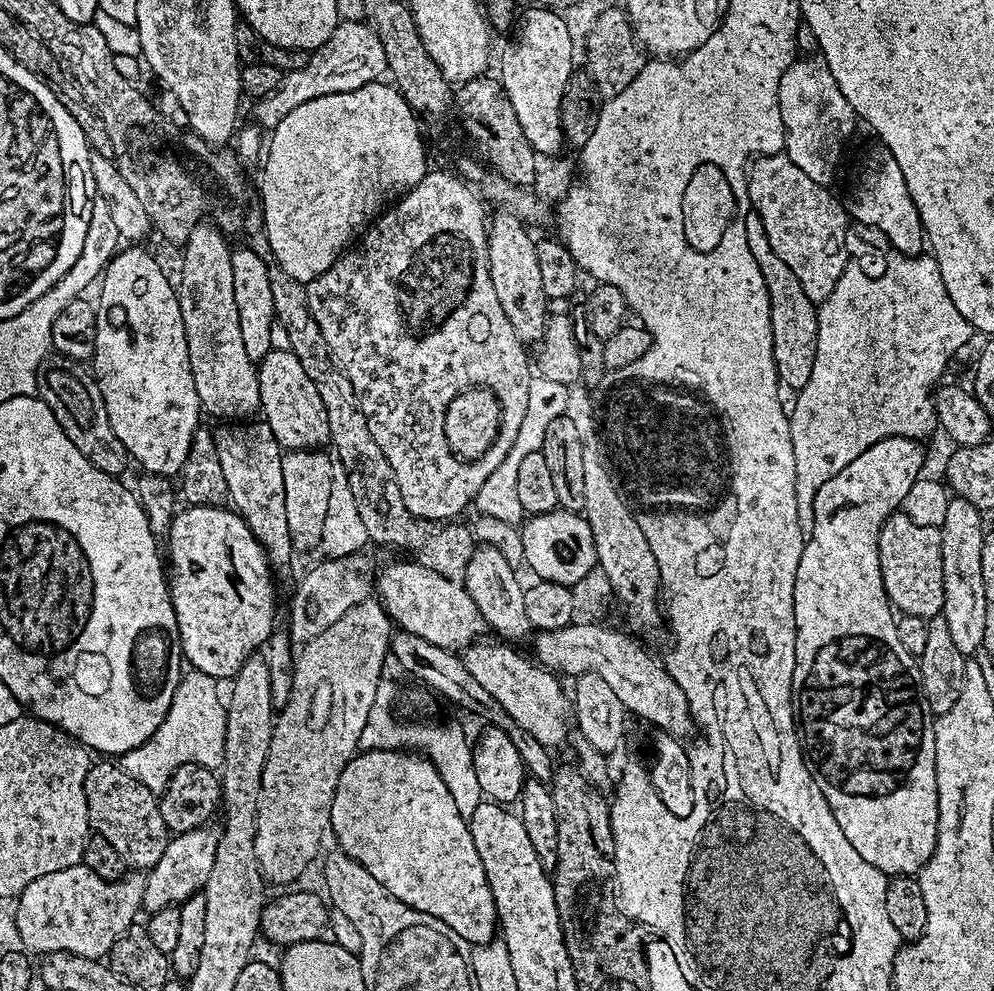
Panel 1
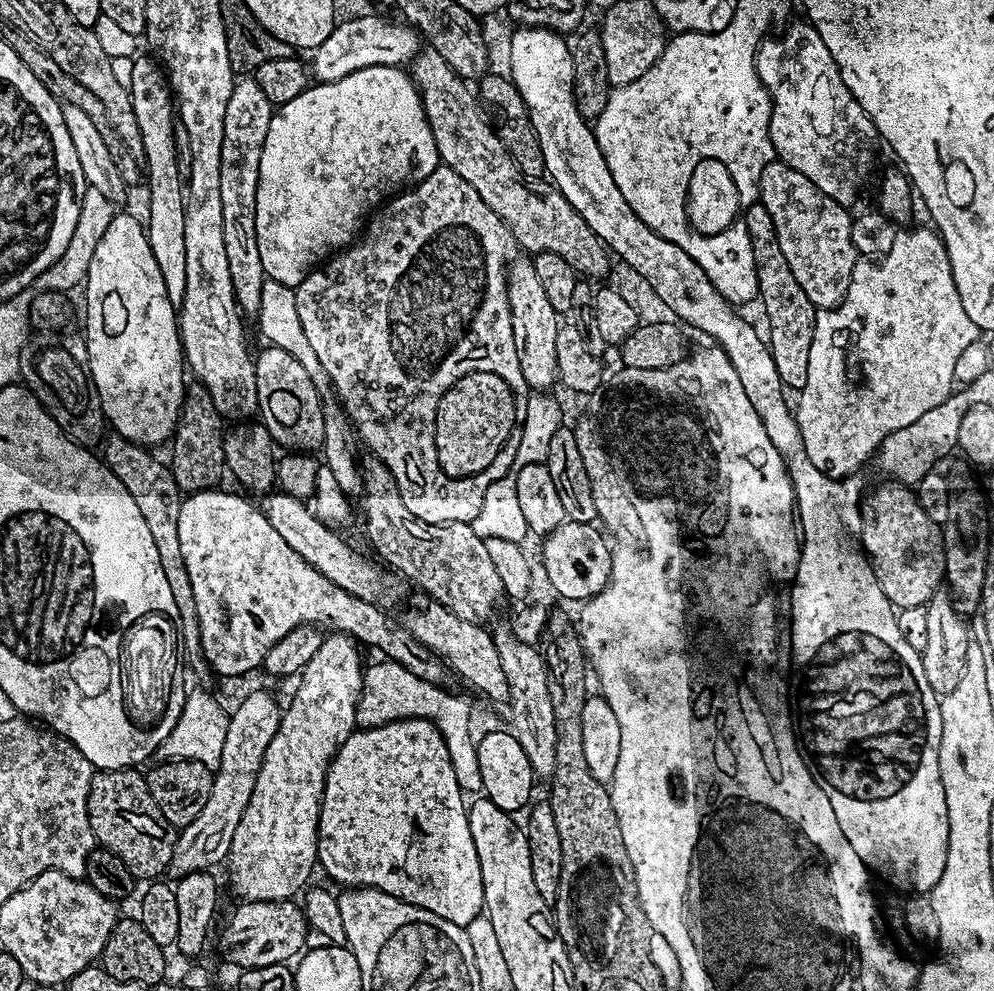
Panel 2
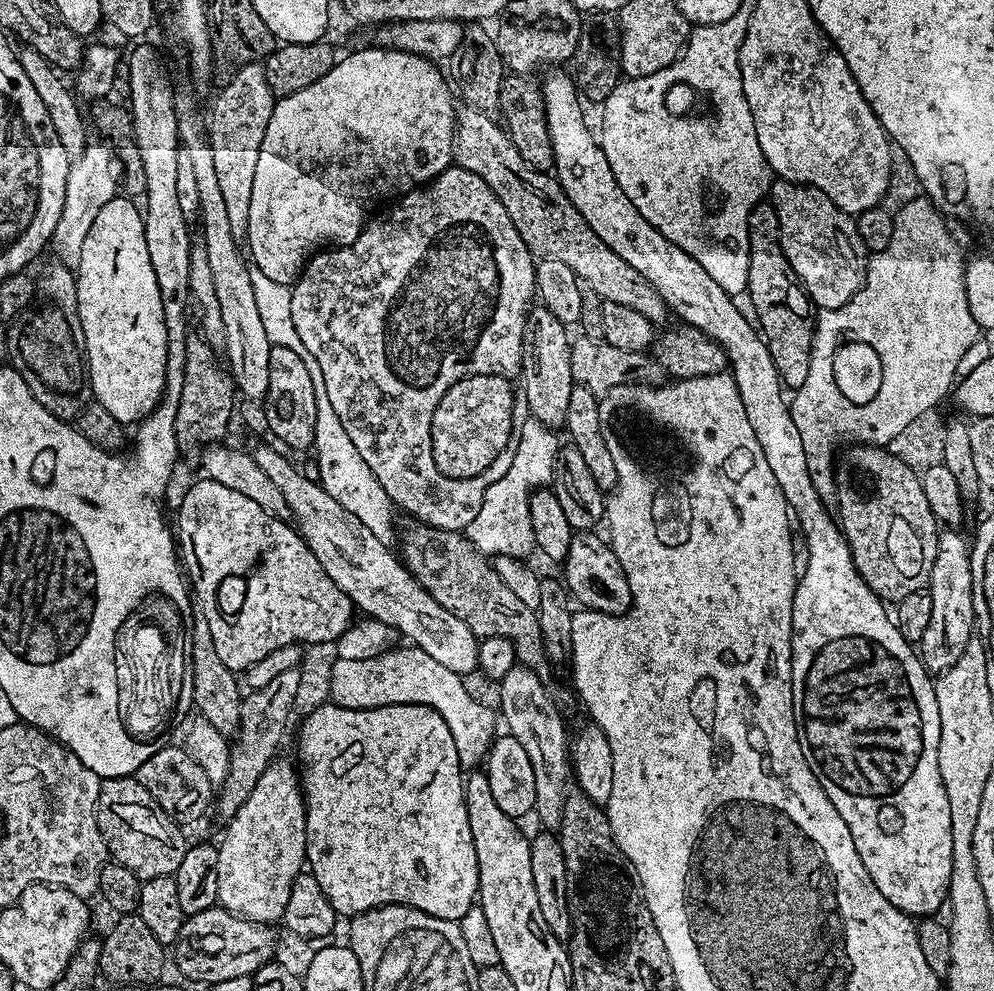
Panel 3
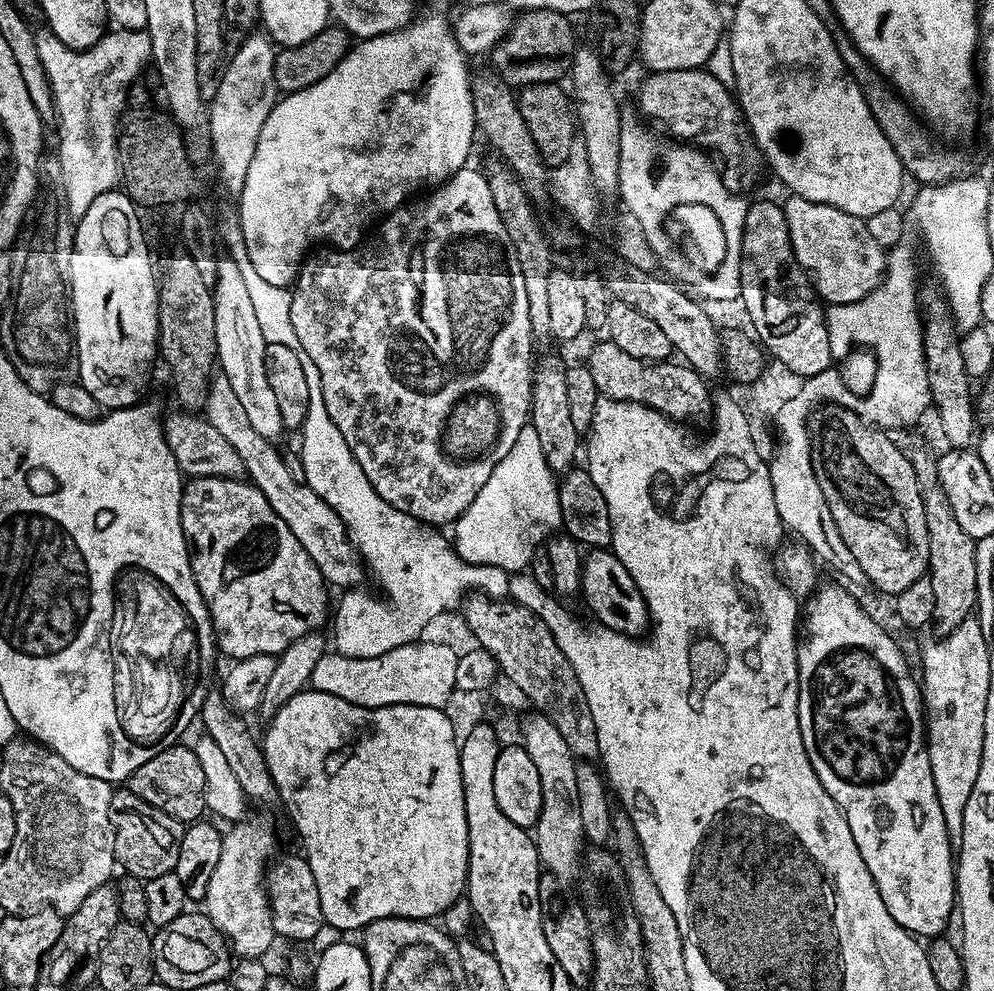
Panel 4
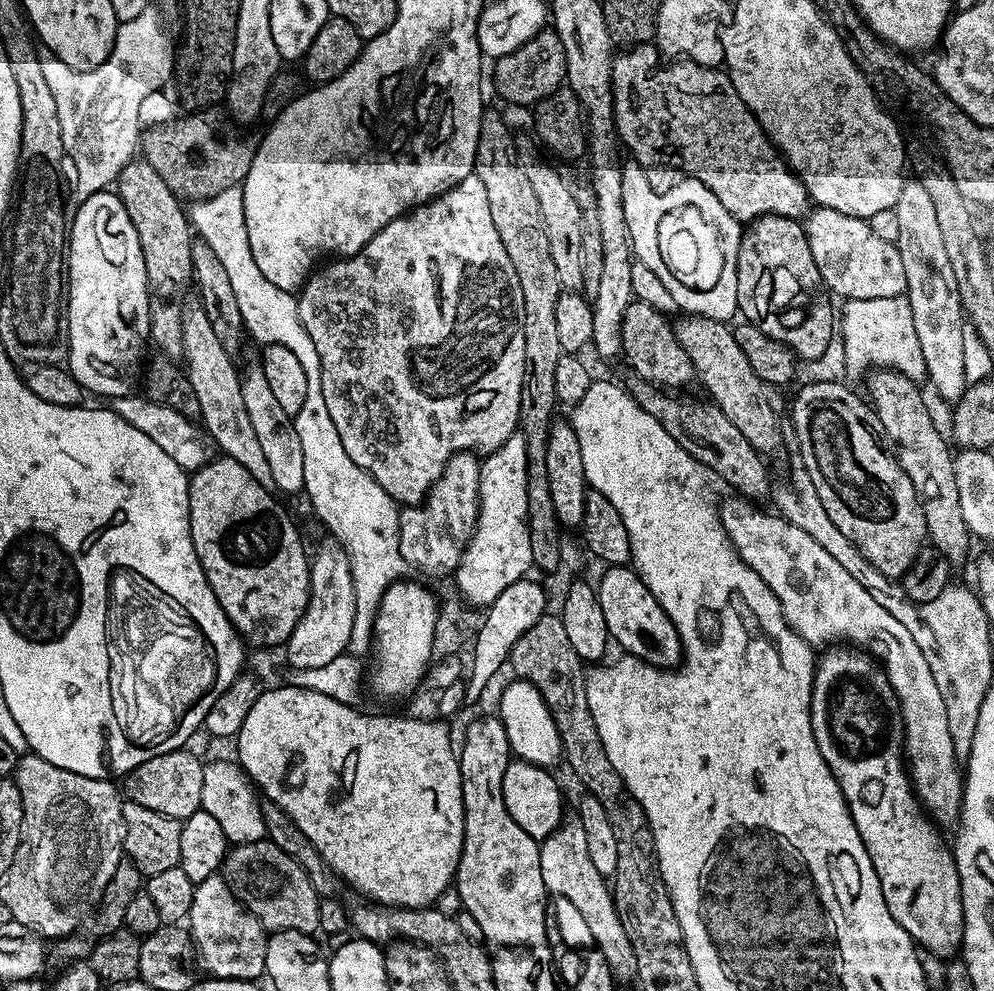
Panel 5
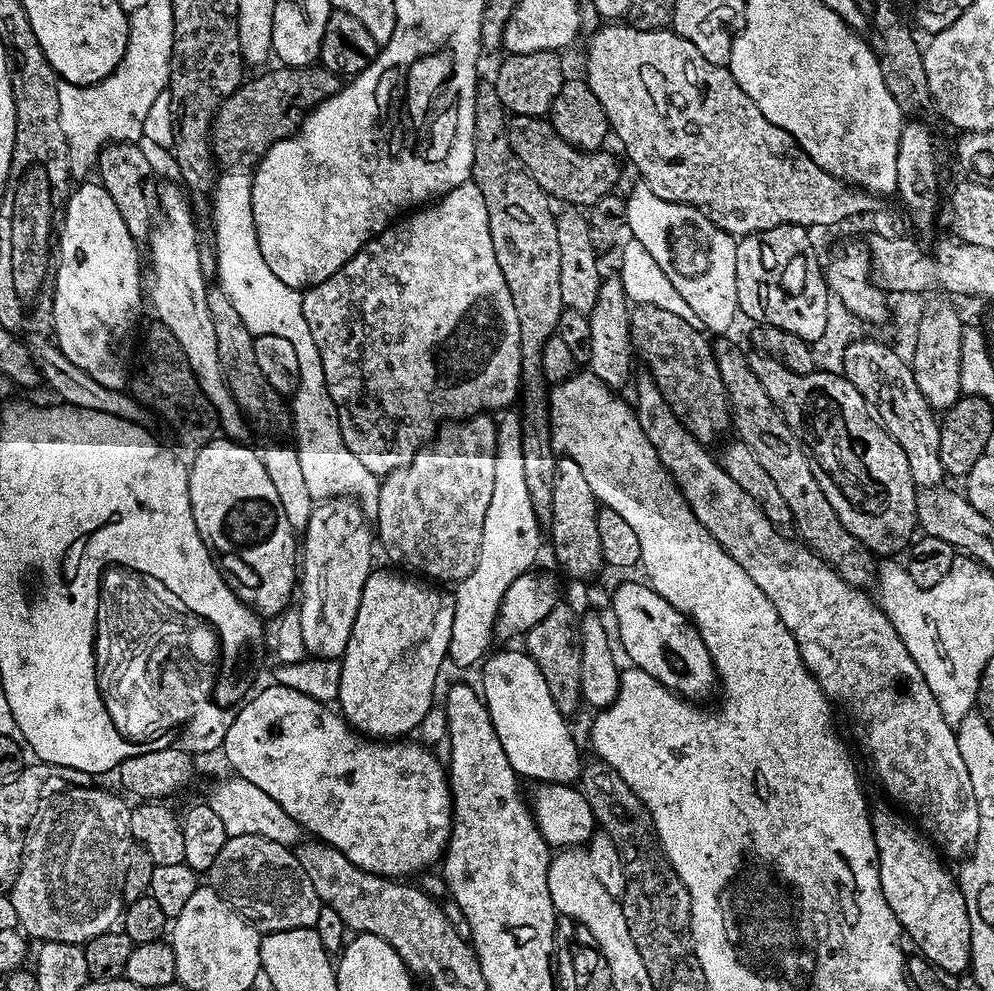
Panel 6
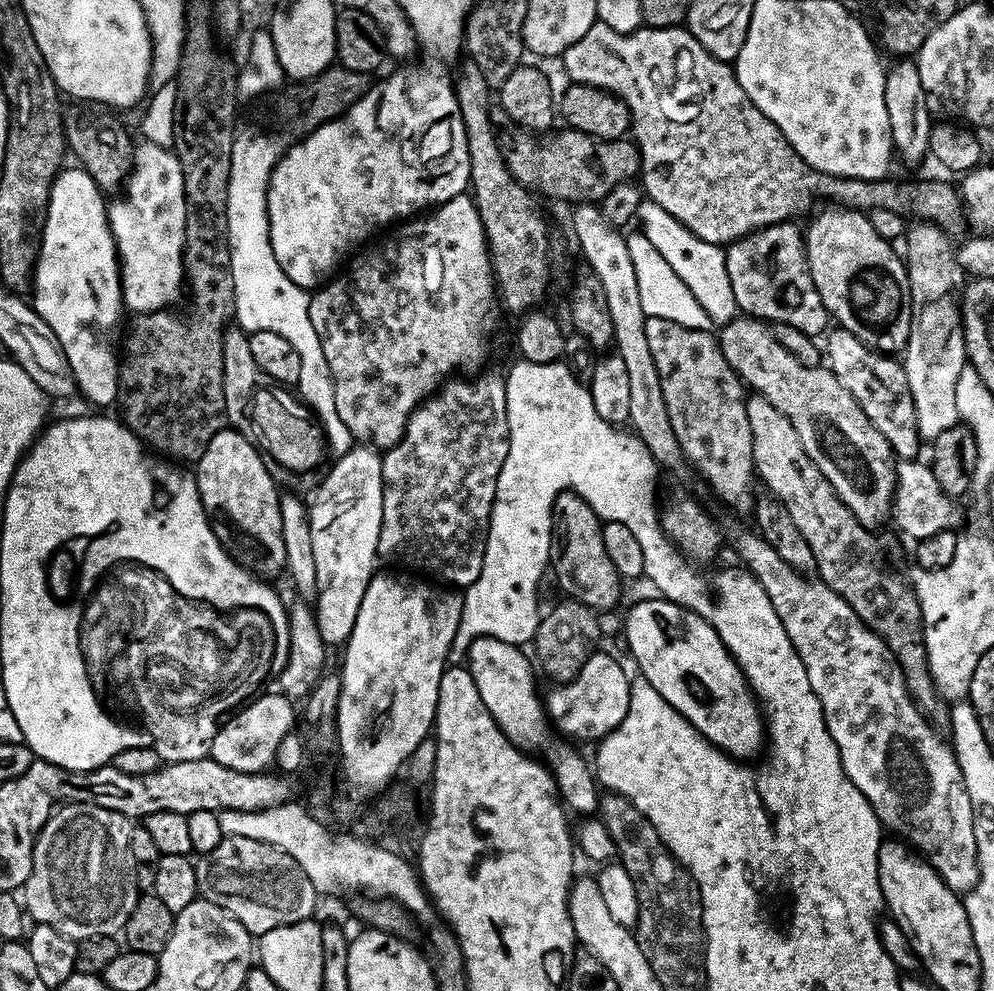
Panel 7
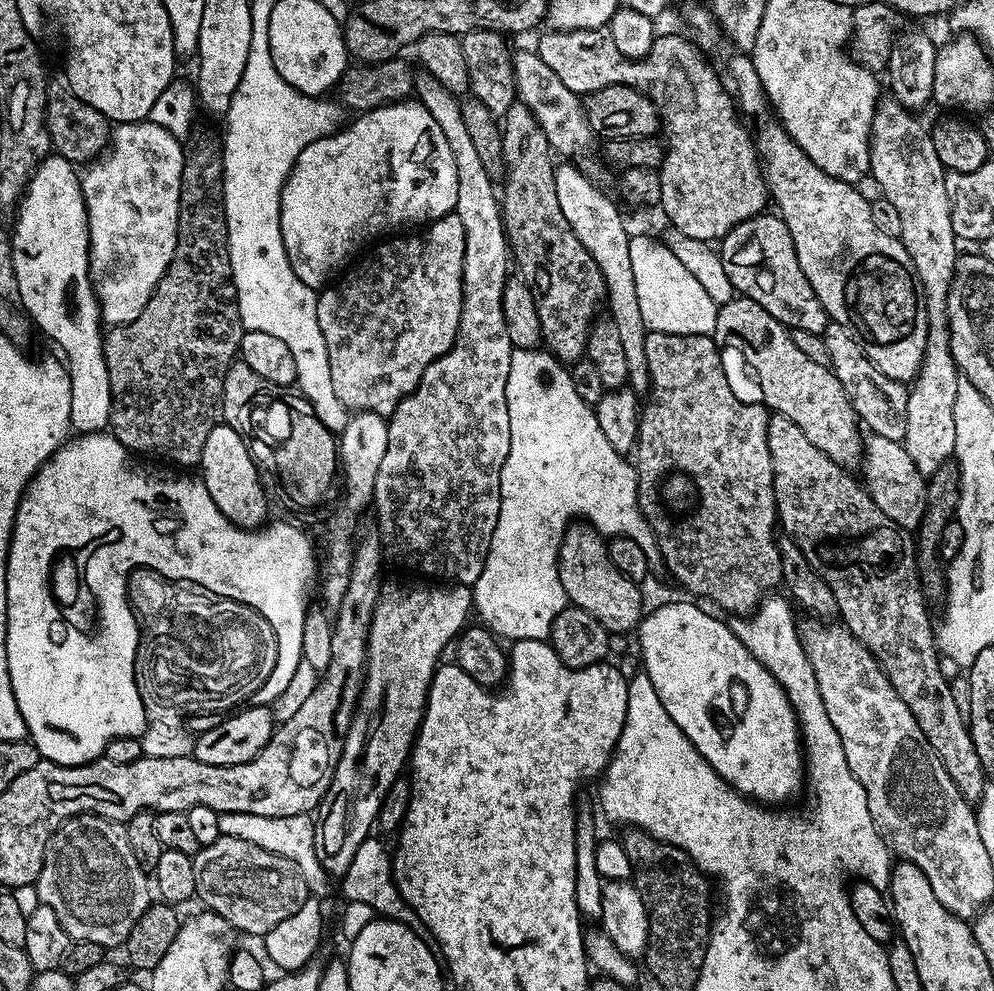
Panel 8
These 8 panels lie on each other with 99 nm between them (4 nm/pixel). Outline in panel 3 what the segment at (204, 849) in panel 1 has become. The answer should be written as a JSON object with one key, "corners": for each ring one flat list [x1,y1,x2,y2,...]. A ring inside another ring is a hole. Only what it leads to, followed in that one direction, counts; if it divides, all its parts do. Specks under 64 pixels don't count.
{"corners":[[300,668,286,670,278,674,274,682,267,686,251,689,240,701,240,728,236,731,234,743,230,748,230,770,223,784,219,785,218,795,214,800,215,811,224,815,225,821,234,818,238,806,250,798,254,782,262,778,264,771,277,759,280,743,284,740,284,731,288,728,288,715,292,712,292,703,300,692]]}

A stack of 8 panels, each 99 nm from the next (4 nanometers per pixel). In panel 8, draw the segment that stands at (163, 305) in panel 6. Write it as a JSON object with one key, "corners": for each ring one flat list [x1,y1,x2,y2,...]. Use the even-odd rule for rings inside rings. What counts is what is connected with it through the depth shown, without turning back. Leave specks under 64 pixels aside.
{"corners":[[150,119,130,122,129,124,116,124,111,132,112,141,109,144,107,141,106,147,100,155,85,167,89,167,85,172,83,169,80,176,80,189,82,190,84,205,88,211,88,273,92,275,92,289,96,292,96,300,100,304,103,323,108,326,115,326,117,324,129,324,134,322,134,318,138,318,142,306,146,306,146,302,150,302,166,266,170,266,170,258,176,249,176,231,178,230,178,214,180,213,180,183,182,182,182,166,184,165,186,148,179,139,170,134,169,130,152,123]]}

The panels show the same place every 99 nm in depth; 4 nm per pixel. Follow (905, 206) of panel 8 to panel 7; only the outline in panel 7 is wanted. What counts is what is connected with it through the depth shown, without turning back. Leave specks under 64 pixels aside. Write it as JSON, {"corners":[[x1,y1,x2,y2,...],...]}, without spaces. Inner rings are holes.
{"corners":[[916,222,907,229,908,252,908,285,912,291,912,321,910,322,910,338,902,353,902,363,906,370,906,382,910,382,910,398,914,398,914,414,918,414,918,434,921,441,931,442,946,430,957,427,961,423,958,414,958,377,968,364,966,354,966,338,962,326,960,301,966,283,966,273,960,266,957,253,952,252,949,233,939,228,935,222]]}

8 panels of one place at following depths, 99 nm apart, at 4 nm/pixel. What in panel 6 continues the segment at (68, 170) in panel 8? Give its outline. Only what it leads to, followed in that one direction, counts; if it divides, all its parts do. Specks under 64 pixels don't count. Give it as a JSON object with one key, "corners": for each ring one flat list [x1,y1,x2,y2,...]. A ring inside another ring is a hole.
{"corners":[[98,182,92,184,84,184,80,189,73,191,69,195,68,202,64,206,64,214,60,231,58,233,58,263,56,265,56,289,54,290,54,322,52,323,52,332,54,333,54,343,56,347,62,350,62,354,66,354,66,358,70,358,70,362,74,362,74,366,78,366,78,370,86,370,86,374,90,374,90,378,94,378,94,382,102,382,102,386,110,386,111,388,127,389,130,384,130,371,128,372,128,363,132,360,132,339,136,336,136,323,140,320,140,300,142,304,142,276,140,280,140,256,142,260,142,252,138,249,138,242,130,234,130,230,126,230,126,222,122,222,122,214,118,214,118,206,114,206,114,198,110,198,110,194,106,194,104,187]]}

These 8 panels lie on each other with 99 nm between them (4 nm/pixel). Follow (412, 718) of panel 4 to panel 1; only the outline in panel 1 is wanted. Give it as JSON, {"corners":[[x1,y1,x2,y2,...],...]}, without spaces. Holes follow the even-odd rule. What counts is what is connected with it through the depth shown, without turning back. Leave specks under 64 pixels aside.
{"corners":[[370,750,353,756,338,778,328,823,331,835,336,835,340,843,339,851,366,866,406,906,446,922,450,930,462,934,471,945,488,944,497,935,496,903,482,858,474,850,468,820,458,814,458,806,446,782,442,782,442,774,438,774,427,756,412,750]]}

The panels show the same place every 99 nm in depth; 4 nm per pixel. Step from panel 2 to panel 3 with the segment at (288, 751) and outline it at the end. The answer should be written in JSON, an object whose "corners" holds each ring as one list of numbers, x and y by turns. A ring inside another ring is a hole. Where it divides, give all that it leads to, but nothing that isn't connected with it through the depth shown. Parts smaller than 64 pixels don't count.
{"corners":[[277,758,254,782,250,798,238,806,234,818,223,825,224,841,218,844,219,907,259,924,283,921,290,890,306,864,306,812,298,768]]}

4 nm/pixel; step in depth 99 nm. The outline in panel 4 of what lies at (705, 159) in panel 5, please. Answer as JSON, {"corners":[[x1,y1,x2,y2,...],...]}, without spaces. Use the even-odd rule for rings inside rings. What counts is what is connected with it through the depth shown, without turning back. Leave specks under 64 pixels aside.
{"corners":[[704,68,654,72,645,75,645,77,644,85,640,88,641,114,639,113,639,115,648,122,657,120,670,135,676,136,672,138,675,138,677,141,687,142,689,145,711,154,722,165,720,176,724,179,724,184,728,189,737,194,748,194,748,191,760,180,762,157,760,149,756,147,755,143,751,139,746,138,744,113,740,111,740,105,733,89,729,85,723,84,718,78,714,78,714,74]]}

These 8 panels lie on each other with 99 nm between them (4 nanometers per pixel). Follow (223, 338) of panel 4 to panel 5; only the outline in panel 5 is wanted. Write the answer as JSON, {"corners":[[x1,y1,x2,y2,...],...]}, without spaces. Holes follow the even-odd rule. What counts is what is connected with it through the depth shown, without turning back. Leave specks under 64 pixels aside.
{"corners":[[252,362,248,369,243,369,240,381,242,402,246,402,246,415,254,426,254,434,258,438,258,446,262,446,262,454,266,454,266,466,270,466,272,484,284,492,304,491,304,463,302,462,302,441,298,438,295,419,278,406,270,385,266,383,266,374,258,362]]}

